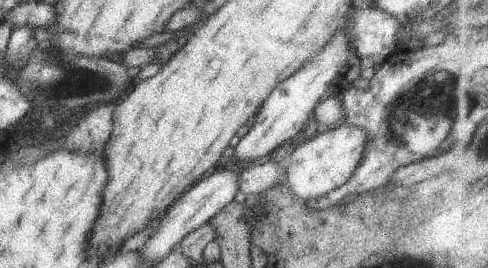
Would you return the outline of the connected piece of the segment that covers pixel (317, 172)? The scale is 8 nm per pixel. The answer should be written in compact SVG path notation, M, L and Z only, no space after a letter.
M340 122L333 129L318 130L314 138L306 140L300 146L292 147L283 155L285 167L283 183L292 194L303 201L325 195L348 180L362 158L366 140L367 132L362 127L344 122Z

